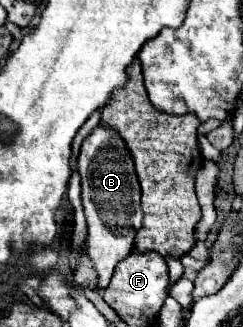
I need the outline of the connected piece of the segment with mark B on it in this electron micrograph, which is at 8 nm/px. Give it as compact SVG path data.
M98 126L82 142L78 172L82 178L82 206L88 222L86 256L96 270L98 288L106 288L116 264L132 252L136 232L142 228L144 214L140 210L140 184L126 144L114 130L104 126Z

